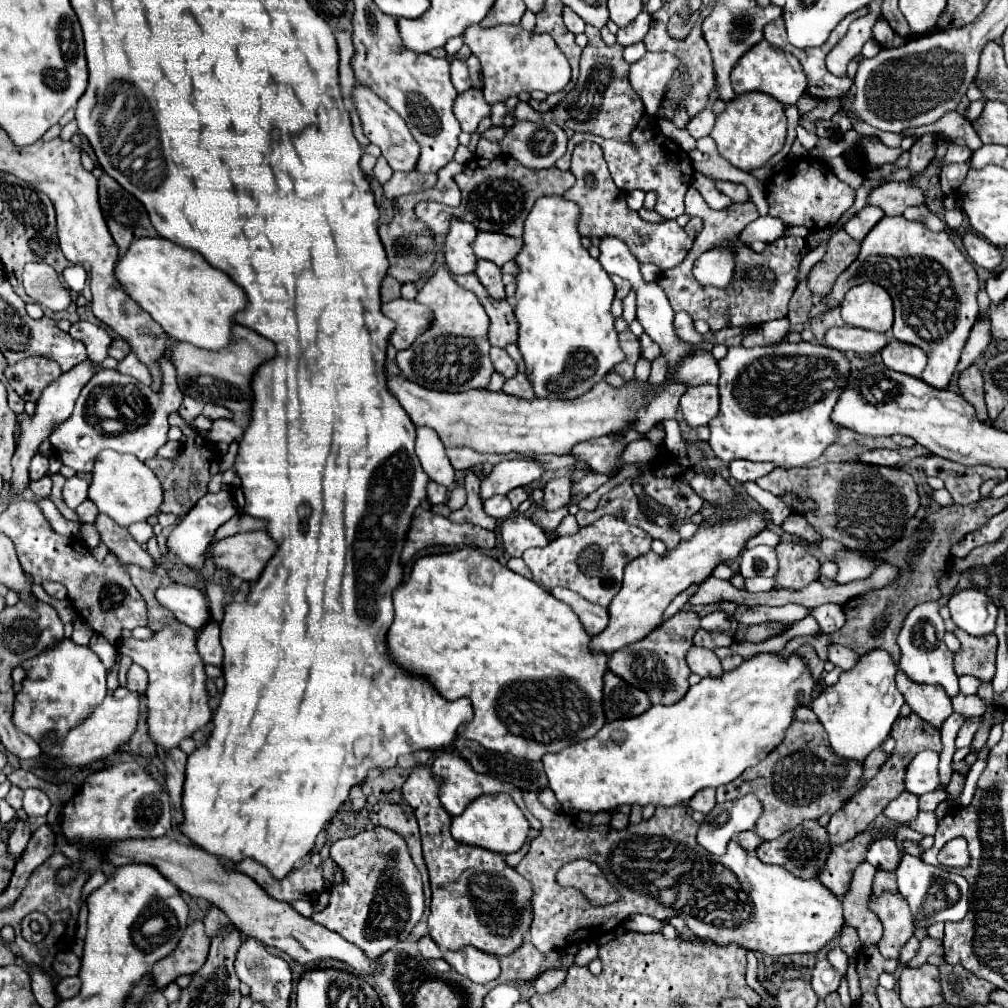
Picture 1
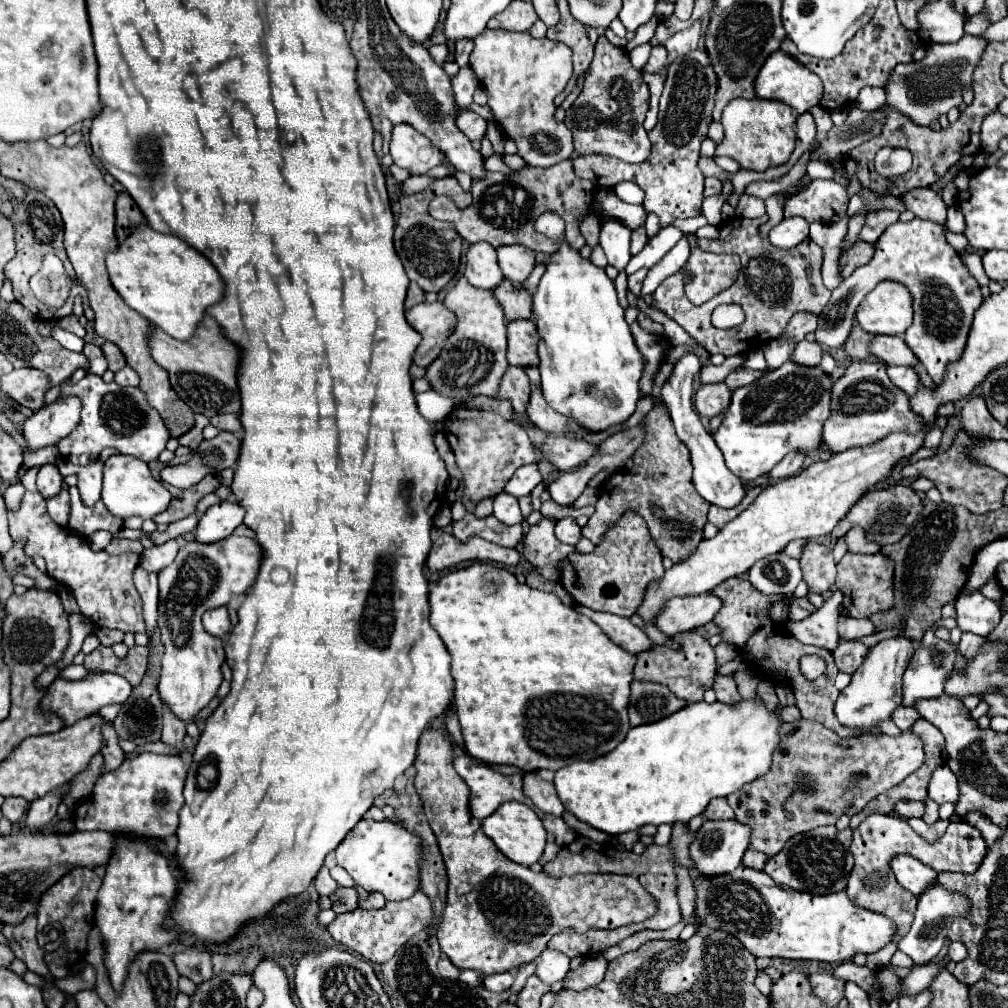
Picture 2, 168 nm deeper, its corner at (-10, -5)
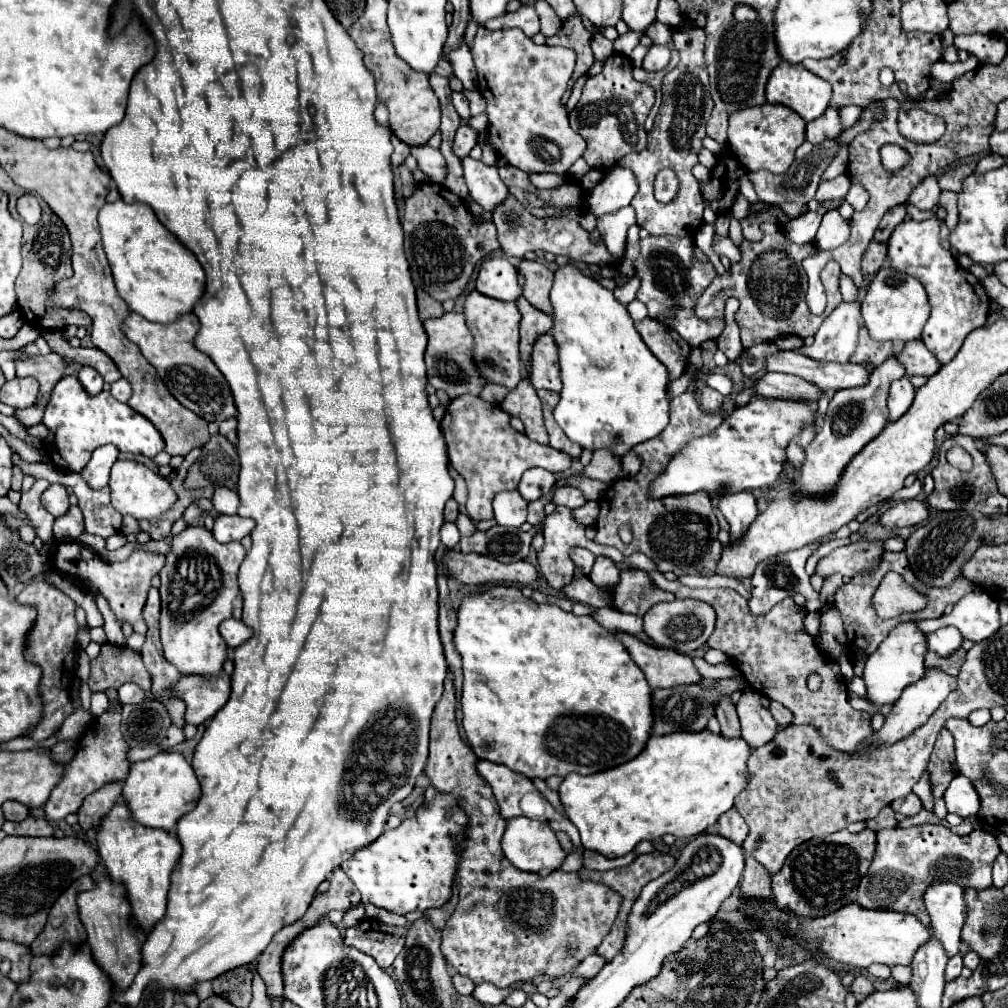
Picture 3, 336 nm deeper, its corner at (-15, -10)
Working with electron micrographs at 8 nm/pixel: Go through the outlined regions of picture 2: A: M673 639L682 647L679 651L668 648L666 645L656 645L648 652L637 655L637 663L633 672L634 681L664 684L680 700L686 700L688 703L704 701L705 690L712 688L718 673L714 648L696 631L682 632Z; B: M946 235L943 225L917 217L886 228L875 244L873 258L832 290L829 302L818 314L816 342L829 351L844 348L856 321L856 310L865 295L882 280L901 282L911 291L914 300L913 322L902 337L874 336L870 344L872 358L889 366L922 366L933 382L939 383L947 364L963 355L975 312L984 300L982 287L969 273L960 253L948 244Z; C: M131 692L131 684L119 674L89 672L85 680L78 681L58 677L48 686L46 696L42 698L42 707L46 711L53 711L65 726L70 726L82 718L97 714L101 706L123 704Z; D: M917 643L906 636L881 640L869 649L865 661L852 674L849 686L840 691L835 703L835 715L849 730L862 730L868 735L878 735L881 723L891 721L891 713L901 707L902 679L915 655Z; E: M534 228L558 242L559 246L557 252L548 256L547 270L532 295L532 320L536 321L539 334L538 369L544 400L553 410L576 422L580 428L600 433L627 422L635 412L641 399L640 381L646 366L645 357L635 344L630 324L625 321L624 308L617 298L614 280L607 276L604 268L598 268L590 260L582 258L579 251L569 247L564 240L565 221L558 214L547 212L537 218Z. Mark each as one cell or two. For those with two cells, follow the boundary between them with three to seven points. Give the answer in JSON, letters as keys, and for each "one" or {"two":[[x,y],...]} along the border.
{"A":"one","B":{"two":[[903,336],[906,345],[918,360],[919,365]]},"C":"one","D":"one","E":"one"}

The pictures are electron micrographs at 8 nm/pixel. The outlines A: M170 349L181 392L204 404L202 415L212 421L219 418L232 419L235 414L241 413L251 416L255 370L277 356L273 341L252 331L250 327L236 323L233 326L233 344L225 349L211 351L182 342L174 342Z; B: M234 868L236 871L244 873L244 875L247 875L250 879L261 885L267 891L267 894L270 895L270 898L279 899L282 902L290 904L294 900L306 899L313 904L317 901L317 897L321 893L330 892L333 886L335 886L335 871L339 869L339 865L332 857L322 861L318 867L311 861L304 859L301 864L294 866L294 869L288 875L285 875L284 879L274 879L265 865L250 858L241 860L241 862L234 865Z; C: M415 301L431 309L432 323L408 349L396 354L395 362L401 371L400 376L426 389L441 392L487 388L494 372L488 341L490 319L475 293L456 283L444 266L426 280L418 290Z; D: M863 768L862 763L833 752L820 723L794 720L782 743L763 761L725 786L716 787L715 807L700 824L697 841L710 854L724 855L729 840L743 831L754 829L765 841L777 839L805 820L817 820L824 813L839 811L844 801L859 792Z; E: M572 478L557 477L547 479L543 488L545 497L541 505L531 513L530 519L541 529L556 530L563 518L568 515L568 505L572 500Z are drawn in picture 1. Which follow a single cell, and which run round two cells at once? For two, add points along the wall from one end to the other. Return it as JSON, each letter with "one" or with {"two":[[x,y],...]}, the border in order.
{"A":{"two":[[204,404],[213,402],[225,406],[236,413]]},"B":"one","C":"one","D":{"two":[[716,804],[737,798],[746,792],[753,793],[763,807],[754,828]]},"E":{"two":[[540,505],[547,510],[567,506]]}}

